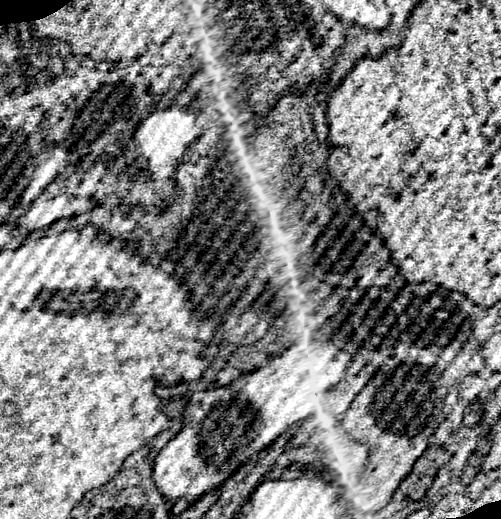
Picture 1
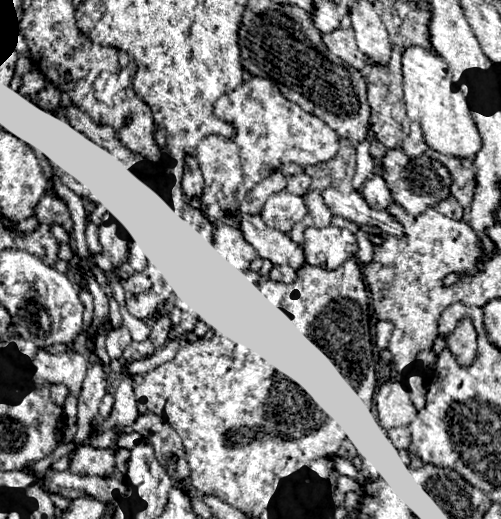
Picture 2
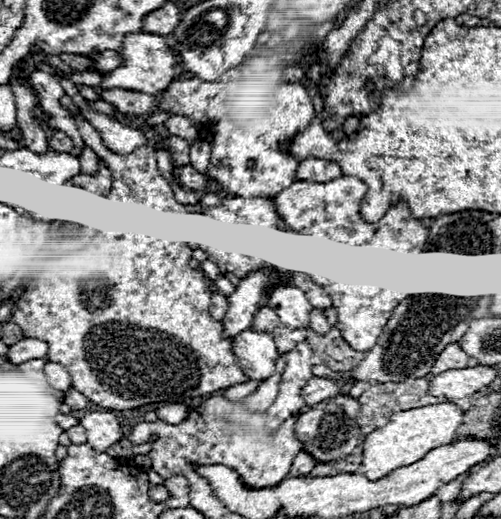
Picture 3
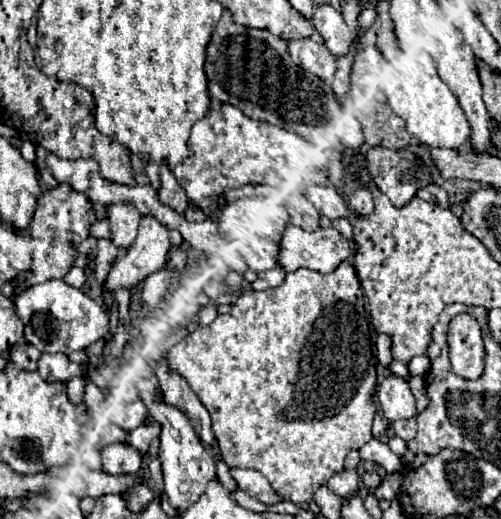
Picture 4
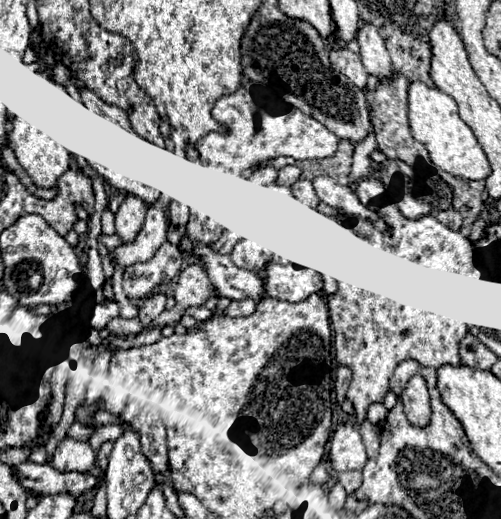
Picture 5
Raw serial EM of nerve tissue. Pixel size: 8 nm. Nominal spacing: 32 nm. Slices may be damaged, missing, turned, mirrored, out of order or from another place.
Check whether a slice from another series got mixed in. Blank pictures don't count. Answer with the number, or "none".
1

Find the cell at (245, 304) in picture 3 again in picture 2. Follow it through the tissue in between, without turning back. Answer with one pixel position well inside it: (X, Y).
(270, 244)

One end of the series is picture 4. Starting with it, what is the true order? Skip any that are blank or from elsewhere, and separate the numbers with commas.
4, 5, 2, 3

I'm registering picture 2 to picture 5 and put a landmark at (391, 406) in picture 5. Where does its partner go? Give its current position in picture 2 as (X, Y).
(438, 351)

